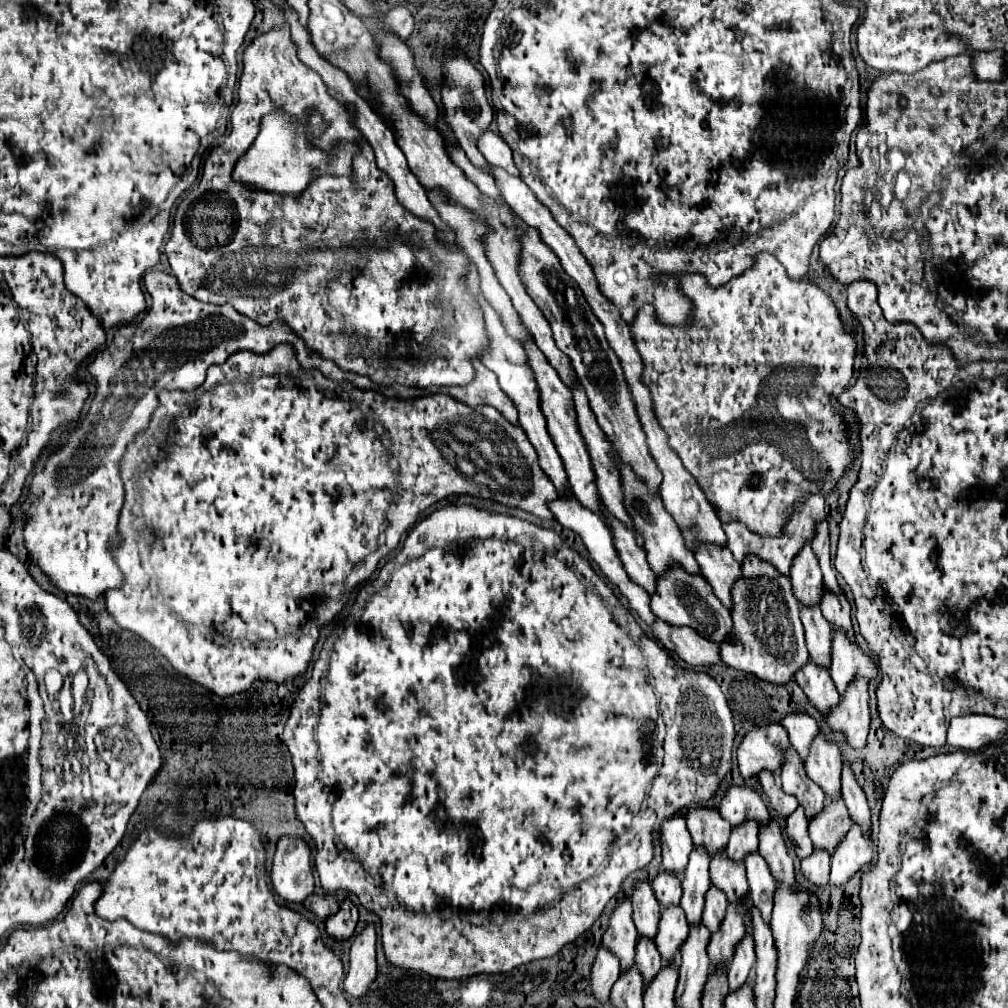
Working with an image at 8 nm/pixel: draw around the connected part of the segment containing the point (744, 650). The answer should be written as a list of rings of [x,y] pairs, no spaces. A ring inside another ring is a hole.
[[[747,558],[743,568],[743,580],[733,588],[733,634],[737,644],[723,644],[723,662],[735,670],[753,674],[759,680],[771,684],[787,684],[809,662],[805,648],[803,624],[799,618],[801,606],[791,594],[791,580],[759,562],[759,558]]]

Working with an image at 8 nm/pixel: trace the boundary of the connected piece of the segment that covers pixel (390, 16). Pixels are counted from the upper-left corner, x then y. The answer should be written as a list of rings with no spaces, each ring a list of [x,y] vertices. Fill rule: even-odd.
[[[399,6],[391,8],[383,16],[381,24],[385,28],[389,28],[393,34],[397,34],[399,38],[403,38],[403,40],[407,40],[407,36],[411,36],[411,32],[413,32],[413,16],[407,8],[399,8]]]

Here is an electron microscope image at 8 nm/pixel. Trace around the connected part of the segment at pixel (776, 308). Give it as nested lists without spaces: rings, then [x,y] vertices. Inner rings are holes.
[[[759,252],[755,256],[753,266],[747,272],[743,272],[741,276],[731,278],[725,286],[711,288],[709,282],[705,280],[705,276],[701,276],[701,274],[681,274],[679,276],[679,290],[683,294],[687,294],[687,298],[693,302],[693,308],[691,308],[693,320],[691,320],[689,326],[685,326],[685,328],[683,326],[659,326],[655,308],[651,304],[645,304],[643,308],[639,308],[637,316],[629,324],[635,348],[639,350],[641,360],[643,360],[641,380],[651,392],[655,418],[659,420],[661,428],[667,432],[669,446],[681,458],[683,466],[695,476],[695,480],[699,482],[699,486],[705,492],[705,496],[709,496],[709,502],[715,506],[715,512],[717,512],[721,522],[737,520],[737,522],[743,522],[755,534],[779,536],[779,534],[783,534],[783,528],[789,522],[787,518],[791,518],[793,508],[795,508],[797,502],[805,502],[811,494],[821,494],[821,496],[831,494],[831,490],[839,484],[839,480],[845,476],[845,472],[855,462],[855,454],[853,454],[853,448],[847,442],[847,432],[845,432],[847,430],[847,420],[845,420],[843,414],[839,414],[833,408],[835,396],[839,396],[849,386],[849,380],[853,378],[853,362],[855,362],[855,354],[857,354],[855,332],[845,328],[837,306],[833,304],[833,300],[817,284],[811,284],[806,280],[793,282],[787,276],[785,268],[779,264],[779,260],[769,252]],[[803,374],[807,374],[805,380],[809,380],[809,382],[811,382],[811,374],[815,374],[815,386],[807,386],[803,382]],[[755,418],[773,418],[771,422],[775,426],[779,426],[779,432],[769,432],[769,440],[755,440]],[[787,418],[791,418],[791,422],[799,422],[795,426],[799,426],[801,432],[795,430],[795,426],[791,426],[791,422],[787,422]]]

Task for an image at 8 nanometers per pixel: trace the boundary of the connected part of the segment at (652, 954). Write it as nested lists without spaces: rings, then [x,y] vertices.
[[[641,942],[637,944],[637,956],[635,956],[635,964],[637,970],[643,978],[643,988],[657,976],[657,972],[661,970],[661,958],[659,952],[655,950],[655,942]]]

